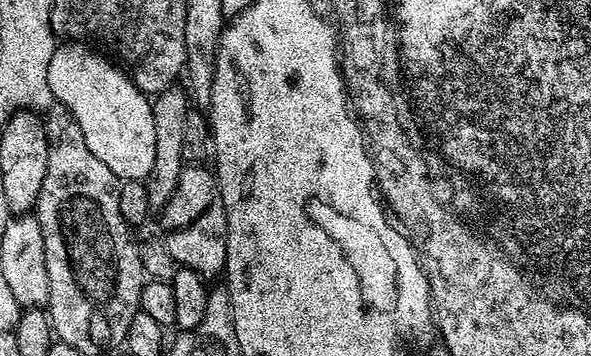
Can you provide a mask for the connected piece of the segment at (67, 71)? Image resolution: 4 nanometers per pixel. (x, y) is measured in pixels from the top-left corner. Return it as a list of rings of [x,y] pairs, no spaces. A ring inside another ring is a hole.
[[[67,40],[56,45],[53,60],[49,60],[52,99],[73,112],[73,120],[81,124],[85,144],[89,144],[93,156],[97,156],[97,160],[101,160],[101,164],[105,164],[116,179],[146,179],[157,152],[153,137],[152,99],[140,92],[126,70],[110,57],[102,58],[98,52],[87,42]]]

